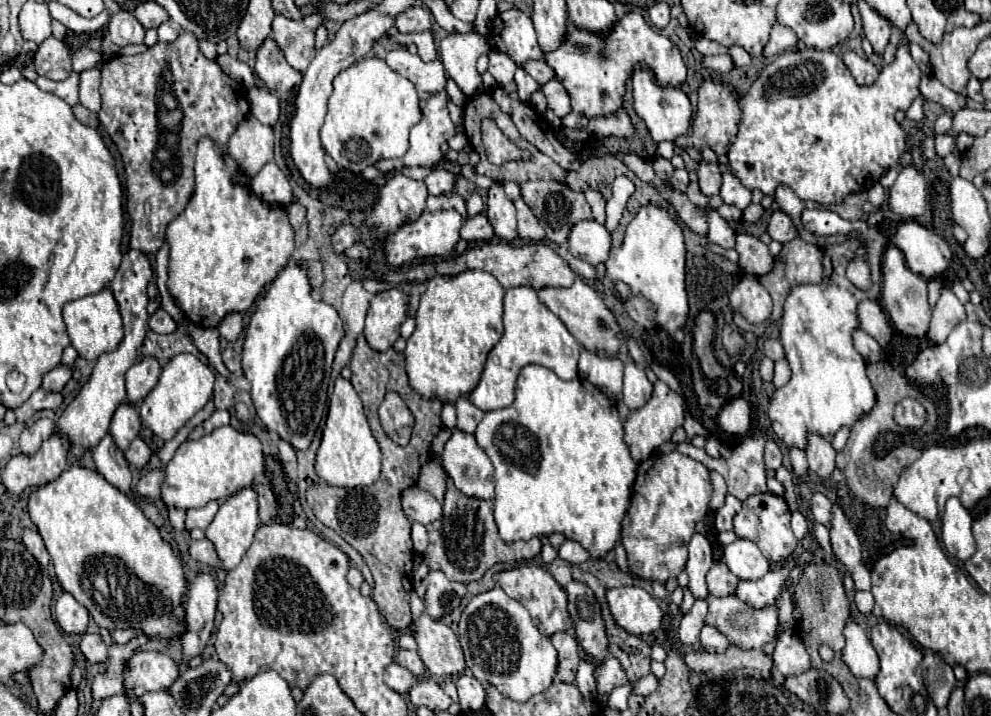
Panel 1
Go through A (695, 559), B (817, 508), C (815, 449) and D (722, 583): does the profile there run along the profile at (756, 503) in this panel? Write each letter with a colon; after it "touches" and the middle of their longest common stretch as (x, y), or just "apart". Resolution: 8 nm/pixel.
A: apart
B: apart
C: apart
D: apart

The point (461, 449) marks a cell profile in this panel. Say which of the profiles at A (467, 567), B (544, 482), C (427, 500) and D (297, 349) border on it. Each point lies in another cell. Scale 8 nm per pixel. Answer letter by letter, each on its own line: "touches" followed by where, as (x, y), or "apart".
A: touches (464, 493)
B: touches (490, 462)
C: apart
D: apart

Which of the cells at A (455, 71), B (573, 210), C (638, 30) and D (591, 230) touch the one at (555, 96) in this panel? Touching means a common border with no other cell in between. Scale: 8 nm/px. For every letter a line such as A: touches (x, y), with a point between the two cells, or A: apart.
A: apart
B: apart
C: touches (566, 91)
D: apart

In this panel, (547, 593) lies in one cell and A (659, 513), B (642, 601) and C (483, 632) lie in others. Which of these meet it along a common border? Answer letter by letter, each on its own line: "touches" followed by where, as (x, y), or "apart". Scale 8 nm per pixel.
A: apart
B: apart
C: touches (524, 608)

